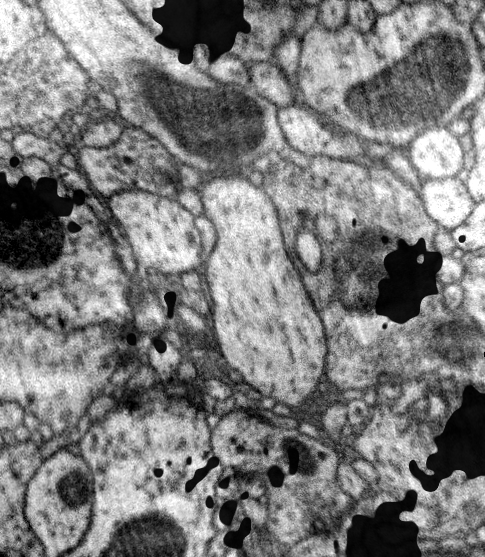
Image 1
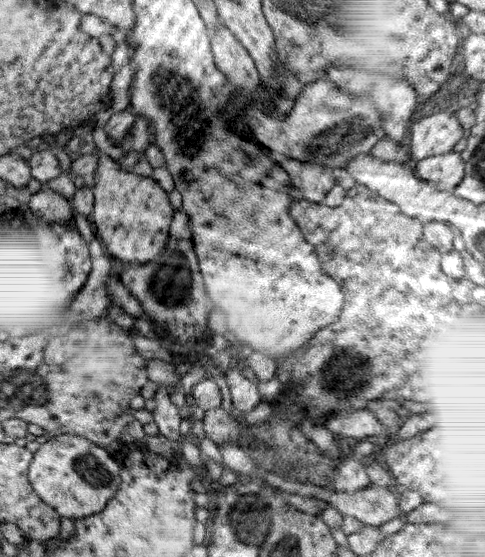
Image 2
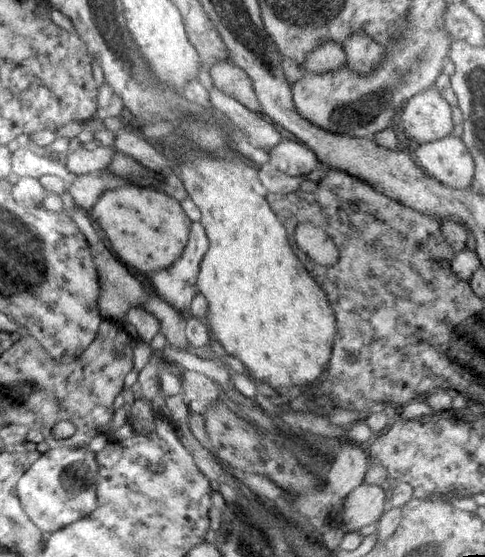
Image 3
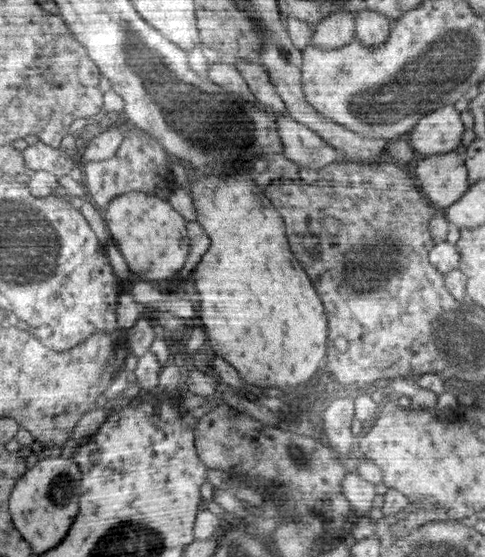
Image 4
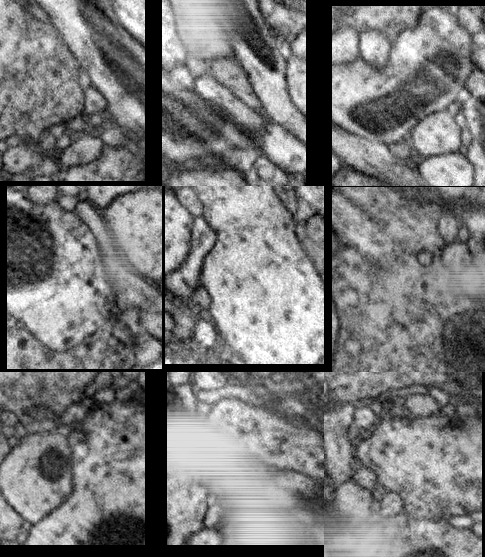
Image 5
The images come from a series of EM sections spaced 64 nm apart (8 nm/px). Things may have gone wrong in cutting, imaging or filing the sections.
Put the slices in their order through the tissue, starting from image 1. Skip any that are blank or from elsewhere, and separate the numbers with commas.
1, 4, 5, 3, 2

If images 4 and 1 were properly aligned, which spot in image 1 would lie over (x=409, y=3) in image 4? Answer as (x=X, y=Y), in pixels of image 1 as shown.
(x=392, y=8)

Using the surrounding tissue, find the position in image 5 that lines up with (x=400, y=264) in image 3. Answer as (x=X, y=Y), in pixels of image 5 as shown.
(x=396, y=259)

